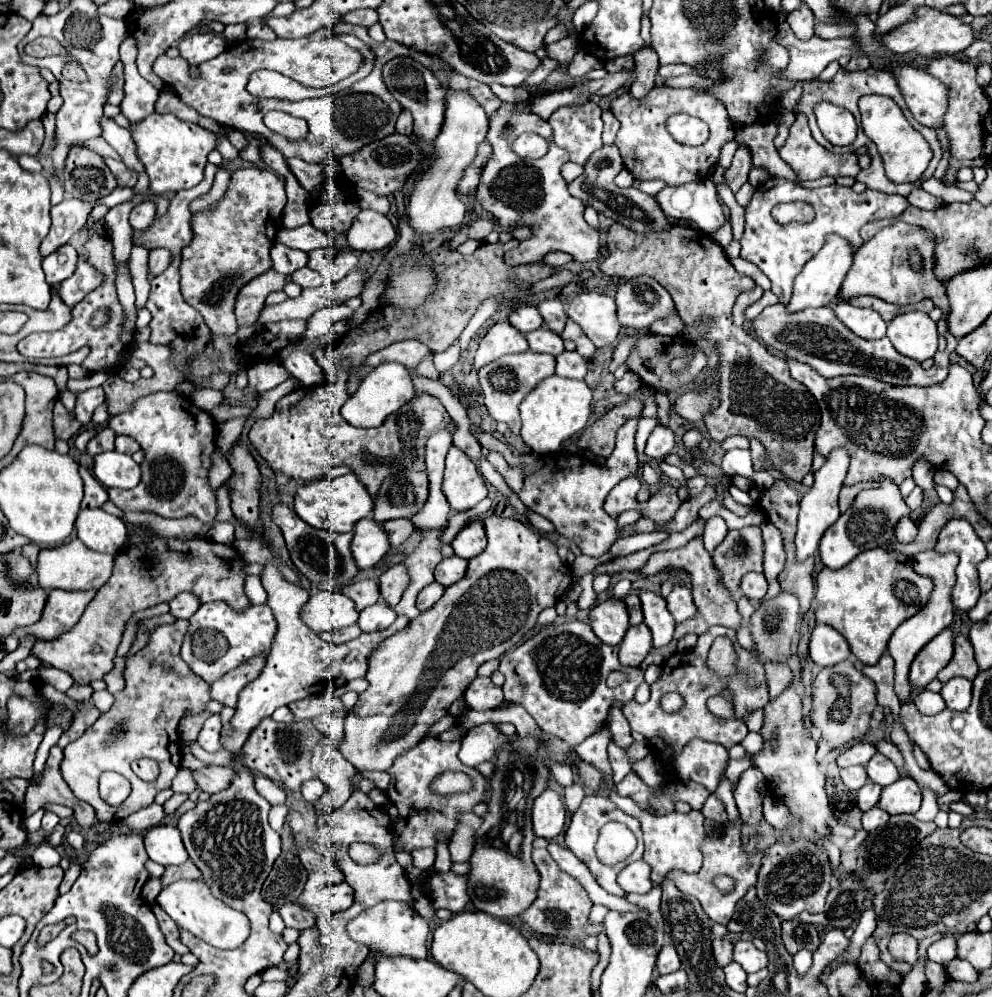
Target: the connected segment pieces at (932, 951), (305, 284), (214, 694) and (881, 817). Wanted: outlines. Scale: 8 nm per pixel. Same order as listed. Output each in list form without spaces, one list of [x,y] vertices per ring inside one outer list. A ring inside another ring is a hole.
[[[945,934],[941,940],[937,940],[937,942],[933,942],[929,948],[927,948],[927,958],[929,960],[933,960],[933,962],[937,962],[937,964],[943,964],[943,966],[947,966],[957,954],[957,940],[955,940],[955,936],[949,936],[949,934]]]
[[[299,268],[299,272],[291,274],[291,282],[299,284],[301,288],[317,288],[321,286],[321,276],[309,268]]]
[[[257,656],[253,658],[249,664],[243,664],[239,668],[235,668],[235,672],[229,672],[225,674],[223,678],[219,678],[217,682],[211,684],[211,698],[225,704],[225,706],[231,706],[235,708],[237,704],[237,696],[239,692],[259,676],[261,668],[265,666],[265,656]]]
[[[875,806],[863,814],[863,828],[865,830],[877,830],[877,828],[885,826],[887,822],[889,822],[889,814],[885,810],[881,810],[879,806]]]

